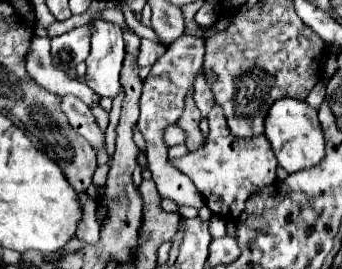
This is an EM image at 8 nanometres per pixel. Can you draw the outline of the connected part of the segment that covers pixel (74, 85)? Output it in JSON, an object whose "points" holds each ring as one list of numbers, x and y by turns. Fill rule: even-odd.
{"points":[[33,35,31,51,27,55,27,71,31,77,35,77,35,81,41,87,45,87,51,93,57,93,57,95,73,93,89,107,93,107,101,101,99,95,95,95,93,89,89,89,85,83,81,83,79,79,69,79,69,75,63,73,63,69,55,69,51,53,49,53,47,37,41,39,41,37]]}

